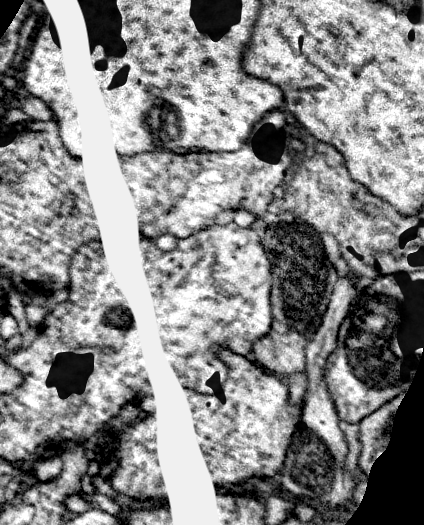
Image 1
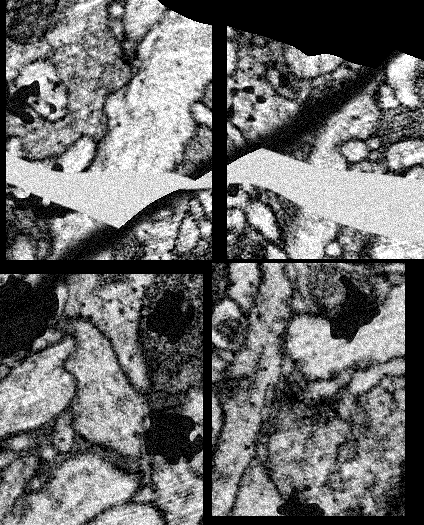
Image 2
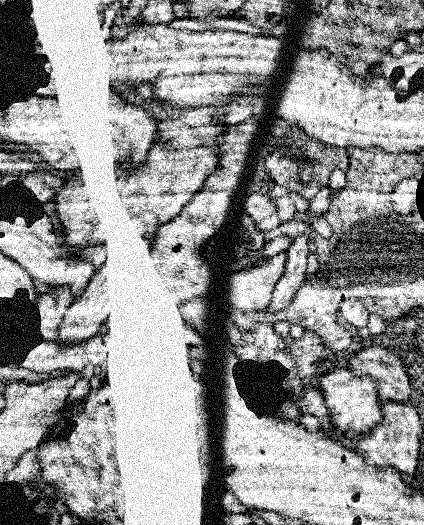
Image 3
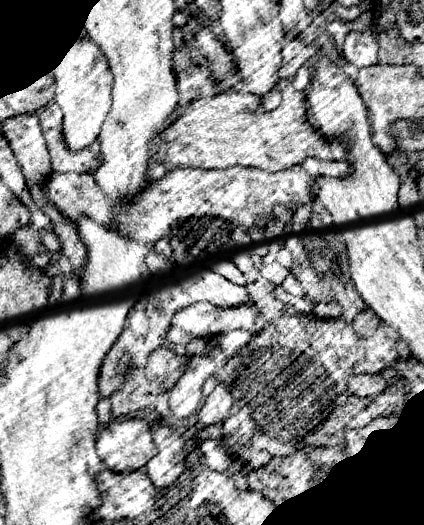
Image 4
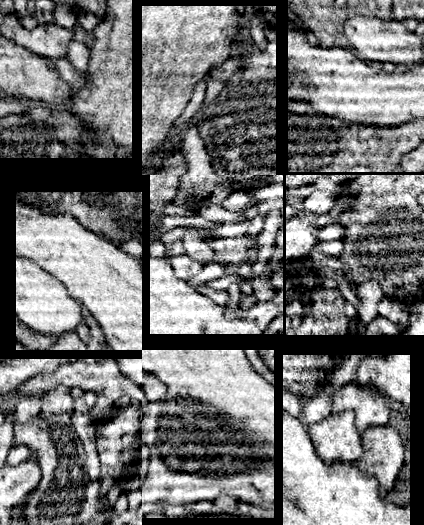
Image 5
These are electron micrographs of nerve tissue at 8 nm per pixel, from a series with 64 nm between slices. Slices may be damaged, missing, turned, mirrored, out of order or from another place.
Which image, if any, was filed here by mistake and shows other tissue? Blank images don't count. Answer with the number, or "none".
1

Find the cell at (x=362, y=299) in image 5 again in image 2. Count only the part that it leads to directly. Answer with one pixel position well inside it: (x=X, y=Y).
(x=355, y=150)

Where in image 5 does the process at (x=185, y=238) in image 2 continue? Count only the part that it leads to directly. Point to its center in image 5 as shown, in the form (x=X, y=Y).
(x=238, y=200)

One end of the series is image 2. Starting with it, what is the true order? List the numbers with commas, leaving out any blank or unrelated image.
2, 3, 4, 5

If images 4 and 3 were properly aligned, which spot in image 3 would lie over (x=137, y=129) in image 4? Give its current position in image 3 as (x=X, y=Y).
(x=52, y=249)

